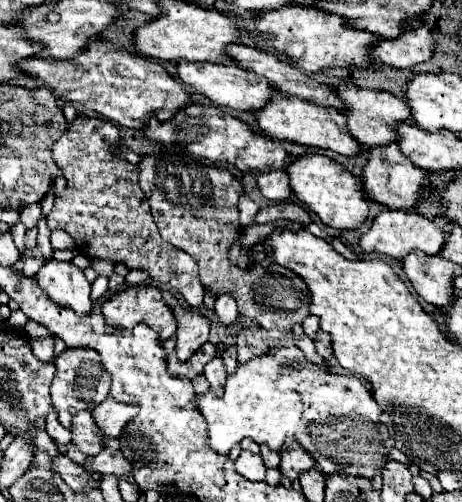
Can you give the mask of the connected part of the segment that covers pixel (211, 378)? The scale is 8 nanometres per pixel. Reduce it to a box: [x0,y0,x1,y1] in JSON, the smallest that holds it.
[204,357,228,397]

